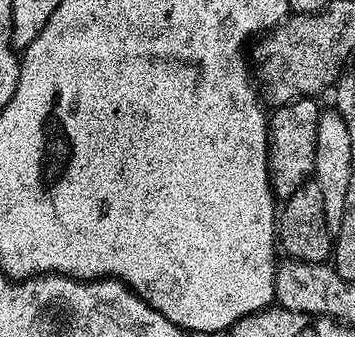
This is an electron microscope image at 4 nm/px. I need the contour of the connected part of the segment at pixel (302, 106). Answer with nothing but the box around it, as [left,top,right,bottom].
[268,97,322,199]

